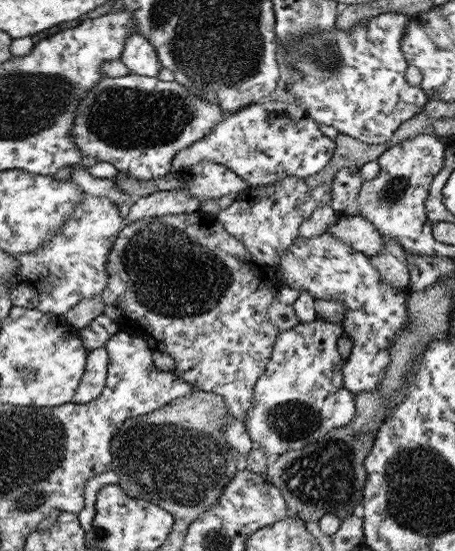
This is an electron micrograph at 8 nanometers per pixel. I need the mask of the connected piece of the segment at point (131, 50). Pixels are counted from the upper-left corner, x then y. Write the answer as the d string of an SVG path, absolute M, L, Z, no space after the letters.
M138 33L128 35L120 55L120 62L130 70L130 73L139 76L157 77L162 69L154 46Z

